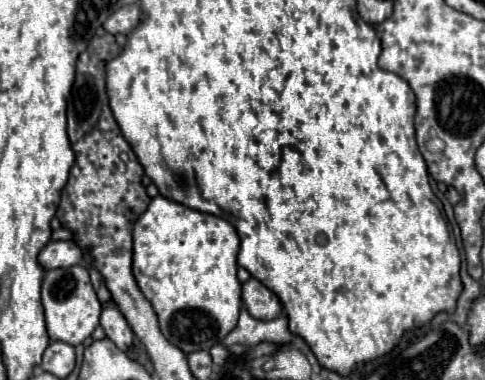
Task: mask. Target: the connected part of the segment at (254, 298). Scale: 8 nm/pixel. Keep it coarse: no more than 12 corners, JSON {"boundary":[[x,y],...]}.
{"boundary":[[253,277],[243,283],[243,303],[263,321],[283,311],[279,297]]}

